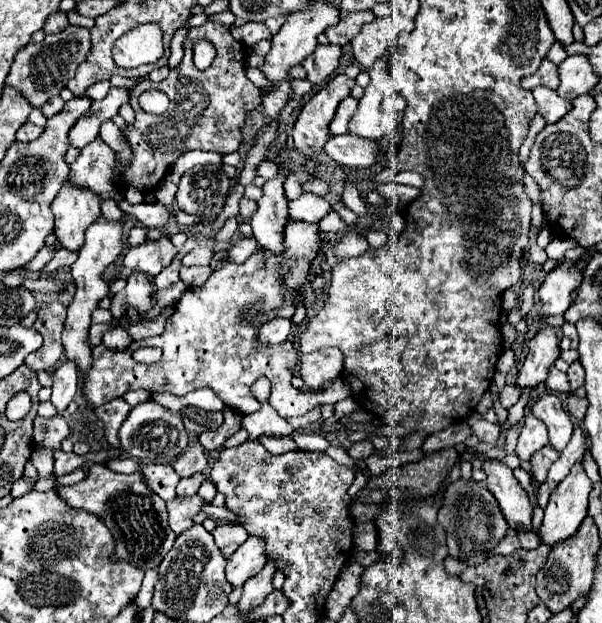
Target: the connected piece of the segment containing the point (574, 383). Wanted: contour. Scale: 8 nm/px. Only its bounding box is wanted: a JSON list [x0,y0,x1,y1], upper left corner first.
[568,362,584,394]

